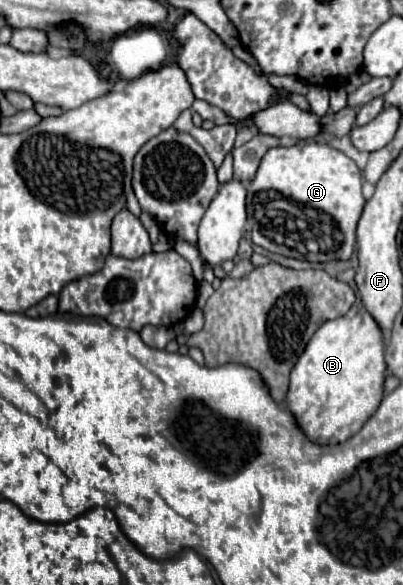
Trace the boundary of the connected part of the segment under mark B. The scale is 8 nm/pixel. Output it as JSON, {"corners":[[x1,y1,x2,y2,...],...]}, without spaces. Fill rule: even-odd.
{"corners":[[360,310,354,318,340,316,316,330,292,368,288,408,312,442,338,444,354,436,376,412,384,398,384,380,384,332,366,310]]}

